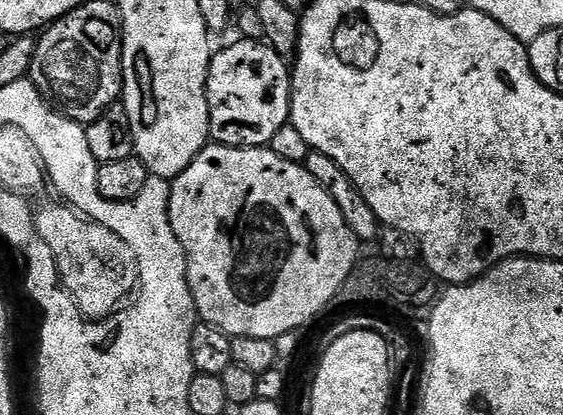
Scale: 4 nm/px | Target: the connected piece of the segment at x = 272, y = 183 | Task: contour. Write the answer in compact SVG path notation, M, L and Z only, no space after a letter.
M206 145L196 156L196 160L192 160L192 164L188 164L188 168L184 168L184 172L180 172L180 176L173 179L170 188L170 223L172 232L176 232L176 240L180 240L184 248L186 279L190 285L192 300L198 309L199 319L205 325L220 328L231 338L260 336L275 339L284 332L301 331L302 326L308 325L329 302L333 303L337 299L344 280L348 280L348 276L360 262L360 243L348 228L344 216L340 216L336 200L332 200L332 196L328 196L328 192L320 188L320 184L306 171L303 163L284 160L281 156L276 156L276 152L261 146Z

